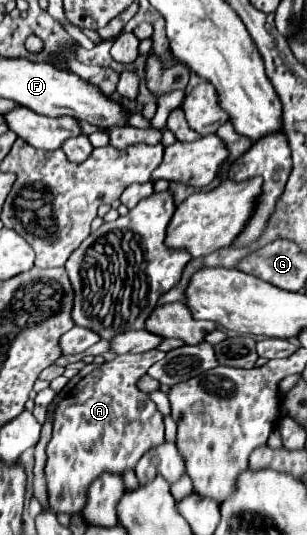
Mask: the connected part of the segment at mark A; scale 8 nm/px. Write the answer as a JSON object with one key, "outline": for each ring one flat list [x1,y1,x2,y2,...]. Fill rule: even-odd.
{"outline":[[159,349,115,357,85,375,59,403,45,463,49,507,53,513,79,513,89,485,99,475,133,469,145,451,165,441,163,415,149,395,137,389,139,377,163,357,165,353]]}

